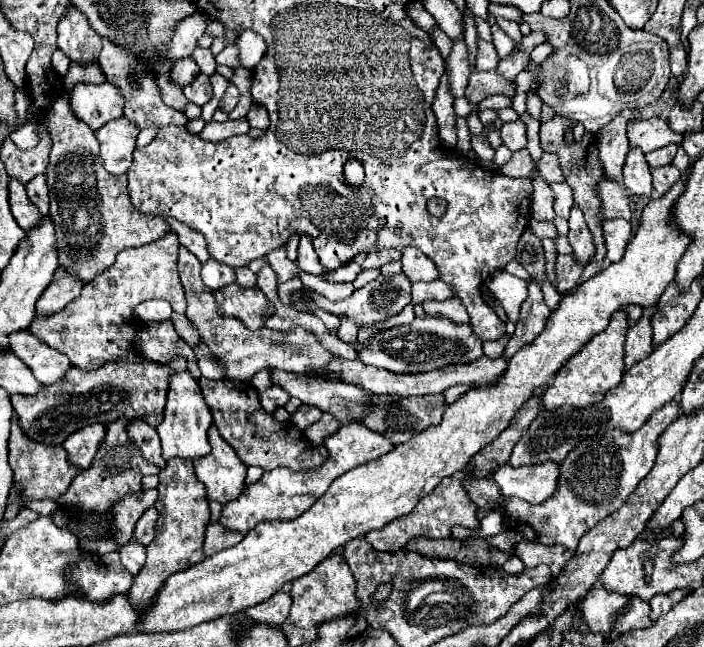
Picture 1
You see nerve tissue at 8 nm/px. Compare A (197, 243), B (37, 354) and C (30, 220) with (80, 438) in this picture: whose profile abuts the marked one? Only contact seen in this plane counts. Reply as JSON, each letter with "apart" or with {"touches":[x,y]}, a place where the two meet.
{"A":"apart","B":"apart","C":"apart"}

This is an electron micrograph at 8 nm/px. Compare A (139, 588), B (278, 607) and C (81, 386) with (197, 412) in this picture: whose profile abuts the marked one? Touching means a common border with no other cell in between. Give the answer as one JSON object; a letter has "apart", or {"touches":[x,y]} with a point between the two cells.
{"A":{"touches":[180,458]},"B":"apart","C":{"touches":[166,395]}}

